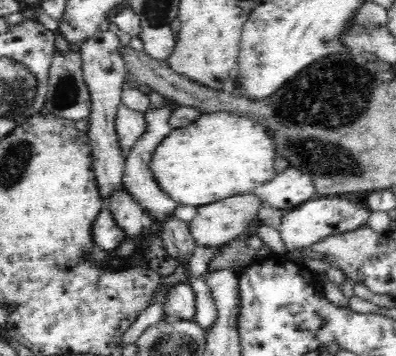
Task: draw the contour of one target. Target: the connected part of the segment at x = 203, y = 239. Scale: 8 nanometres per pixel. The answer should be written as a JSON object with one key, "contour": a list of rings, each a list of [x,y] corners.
{"contour":[[[245,193],[244,195],[230,196],[224,200],[217,200],[210,204],[197,207],[196,216],[187,223],[191,238],[194,239],[198,247],[223,247],[236,236],[244,232],[250,222],[256,218],[262,202],[259,202],[254,193]]]}

